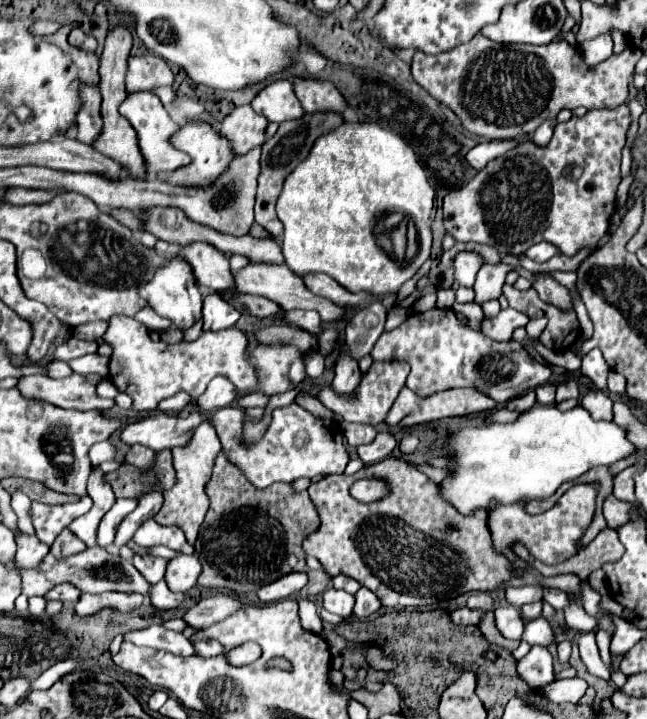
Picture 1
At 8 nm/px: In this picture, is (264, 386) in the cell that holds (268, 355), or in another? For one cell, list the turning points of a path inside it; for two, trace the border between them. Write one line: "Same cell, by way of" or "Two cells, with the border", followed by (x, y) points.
Same cell, by way of (272, 380)

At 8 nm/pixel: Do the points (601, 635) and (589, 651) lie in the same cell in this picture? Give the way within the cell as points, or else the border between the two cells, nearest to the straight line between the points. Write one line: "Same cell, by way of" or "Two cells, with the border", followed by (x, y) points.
Two cells, with the border (596, 632), (596, 642), (598, 644), (598, 648), (600, 649), (601, 658), (604, 664), (606, 664), (606, 666), (609, 666), (610, 668)

